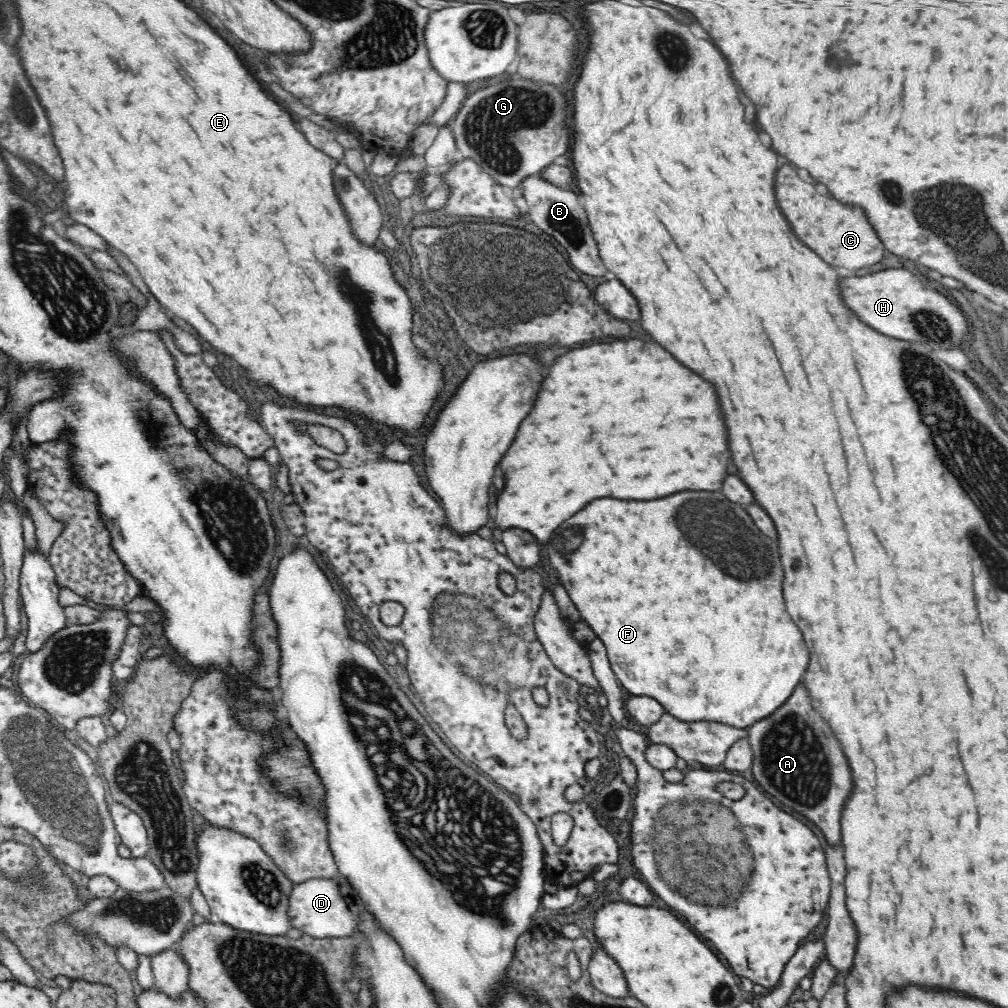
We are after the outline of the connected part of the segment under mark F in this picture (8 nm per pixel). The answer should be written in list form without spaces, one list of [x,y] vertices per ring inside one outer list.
[[[716,490],[714,494],[712,492],[678,492],[672,496],[660,498],[660,500],[598,498],[598,500],[592,500],[582,512],[566,520],[566,524],[562,524],[554,532],[554,536],[550,538],[550,544],[546,544],[546,554],[548,554],[548,562],[558,582],[566,588],[574,606],[578,608],[582,622],[586,622],[590,630],[594,630],[594,634],[604,642],[612,672],[628,692],[632,695],[646,694],[646,696],[656,698],[666,713],[682,722],[718,722],[728,724],[733,728],[748,729],[752,724],[777,712],[778,708],[792,696],[794,689],[802,683],[800,678],[806,672],[808,660],[810,660],[804,638],[784,608],[782,586],[780,586],[782,566],[778,558],[778,546],[772,538],[766,538],[766,534],[762,534],[760,530],[752,532],[752,528],[756,530],[752,518],[747,512],[744,512],[744,508],[736,502],[730,502],[720,490]]]

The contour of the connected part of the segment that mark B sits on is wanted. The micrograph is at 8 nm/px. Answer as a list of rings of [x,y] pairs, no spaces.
[[[541,176],[527,177],[520,185],[522,194],[527,204],[530,206],[531,219],[541,231],[552,236],[558,244],[568,254],[568,260],[572,262],[572,266],[576,268],[576,272],[584,272],[588,276],[604,276],[606,268],[600,259],[599,250],[597,248],[594,234],[591,232],[589,222],[586,220],[586,212],[582,212],[582,204],[578,200],[578,196],[570,190],[564,190],[558,185],[550,184],[549,181],[542,180]]]

